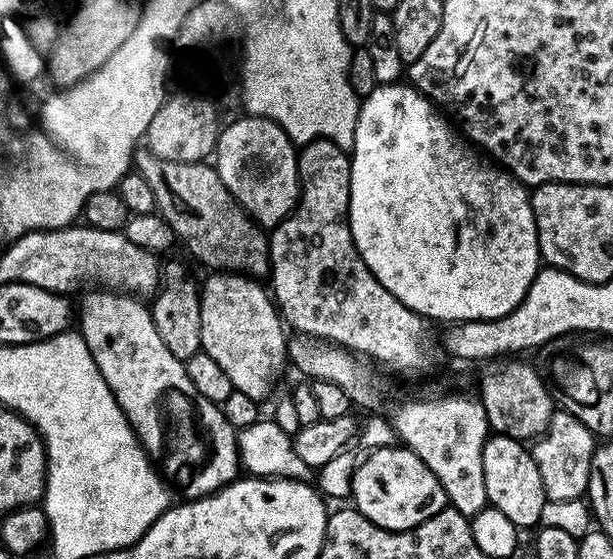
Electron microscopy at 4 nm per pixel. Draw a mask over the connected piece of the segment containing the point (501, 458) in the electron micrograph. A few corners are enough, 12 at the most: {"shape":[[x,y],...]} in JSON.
{"shape":[[491,435],[481,467],[490,508],[520,530],[548,500],[532,450]]}

